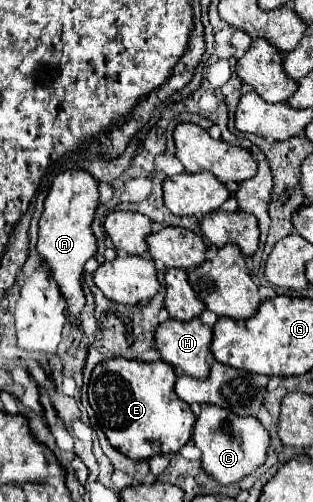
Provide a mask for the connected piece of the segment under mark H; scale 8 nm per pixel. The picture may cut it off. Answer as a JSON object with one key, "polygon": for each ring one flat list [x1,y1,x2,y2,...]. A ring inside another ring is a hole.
{"polygon":[[168,318,164,324,158,324,154,338,164,362,192,378,208,378,212,328,204,326,200,318,190,322]]}

